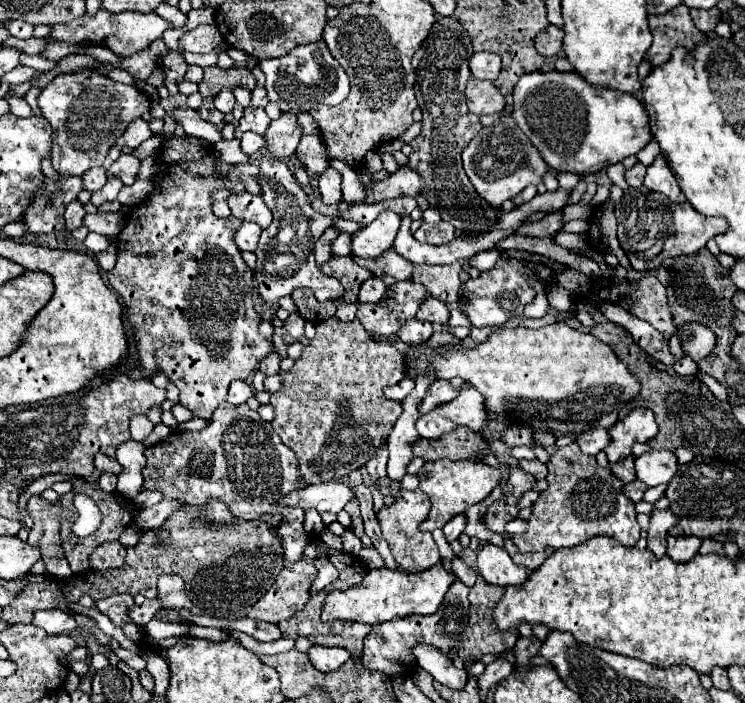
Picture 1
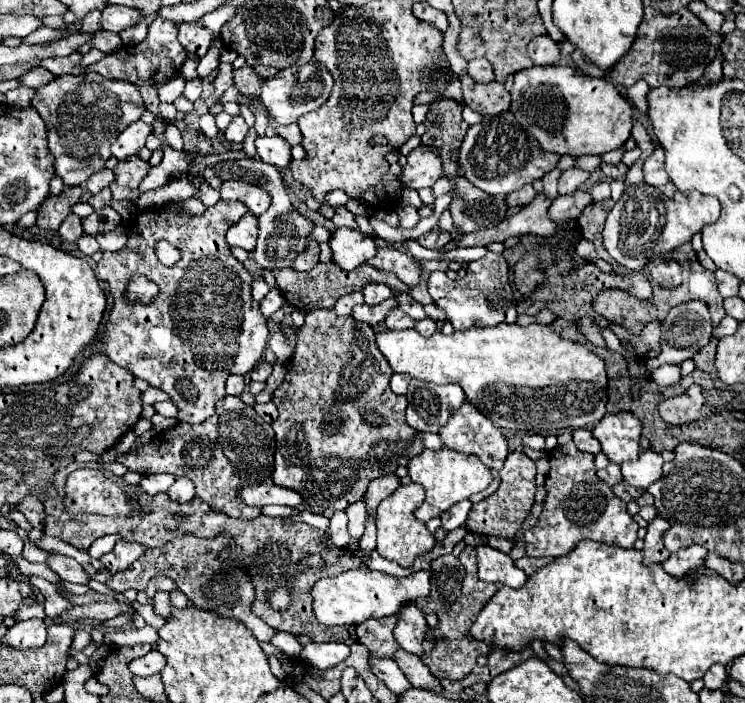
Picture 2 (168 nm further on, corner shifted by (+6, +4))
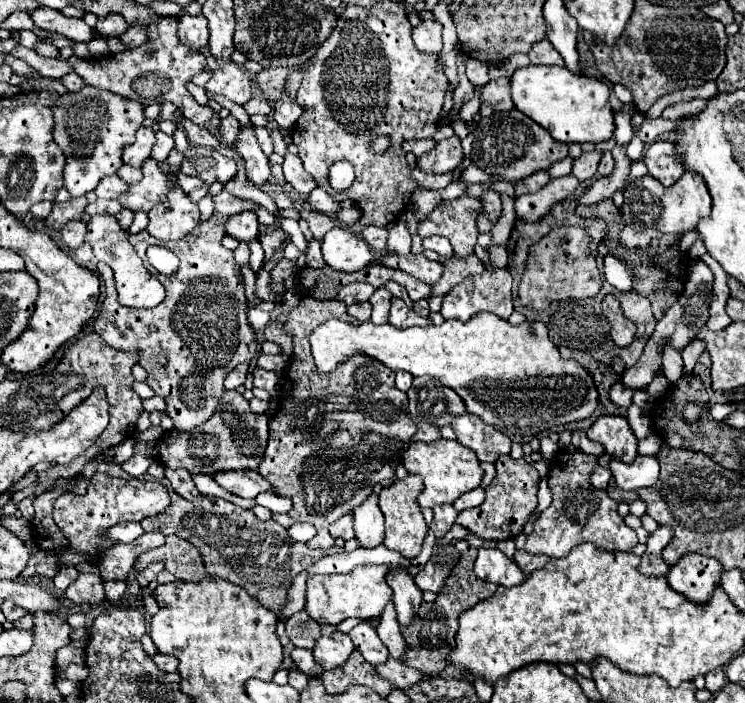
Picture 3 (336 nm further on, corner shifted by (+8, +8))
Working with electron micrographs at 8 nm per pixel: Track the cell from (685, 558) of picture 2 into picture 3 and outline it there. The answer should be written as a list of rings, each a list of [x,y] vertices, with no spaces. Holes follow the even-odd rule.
[[[688,554],[670,568],[666,580],[676,592],[690,598],[690,602],[706,604],[720,586],[722,570],[722,564],[710,556]]]

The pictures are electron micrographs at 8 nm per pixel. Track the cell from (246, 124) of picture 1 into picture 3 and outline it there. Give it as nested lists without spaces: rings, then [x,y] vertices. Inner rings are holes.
[[[228,116],[228,118],[222,118],[220,120],[220,126],[218,126],[218,136],[220,136],[220,142],[224,144],[232,144],[236,140],[236,134],[238,134],[238,120],[234,116]]]

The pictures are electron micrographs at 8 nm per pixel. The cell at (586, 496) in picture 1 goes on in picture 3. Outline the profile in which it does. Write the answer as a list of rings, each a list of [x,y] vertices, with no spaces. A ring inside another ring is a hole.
[[[568,446],[558,452],[558,456],[550,462],[548,484],[552,490],[552,504],[540,514],[534,522],[532,534],[528,534],[524,550],[530,554],[546,554],[550,558],[566,556],[574,546],[590,542],[602,550],[632,550],[638,544],[636,532],[628,528],[618,514],[618,502],[608,496],[606,490],[596,490],[590,484],[590,474],[598,466],[598,458],[578,452]],[[566,456],[566,464],[564,464]]]

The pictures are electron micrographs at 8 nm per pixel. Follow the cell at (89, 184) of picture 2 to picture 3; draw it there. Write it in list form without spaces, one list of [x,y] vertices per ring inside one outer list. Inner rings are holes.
[[[106,176],[98,188],[94,190],[98,194],[98,198],[104,198],[104,200],[116,200],[118,196],[122,196],[126,192],[128,184],[124,180],[120,180],[118,176]]]

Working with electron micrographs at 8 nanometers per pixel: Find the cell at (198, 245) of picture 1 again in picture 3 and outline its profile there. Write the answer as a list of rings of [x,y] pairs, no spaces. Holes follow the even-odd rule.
[[[223,189],[220,194],[216,194],[214,198],[214,216],[208,222],[200,222],[194,232],[190,232],[186,238],[178,240],[178,242],[164,242],[164,240],[156,240],[152,238],[146,230],[140,232],[138,236],[130,236],[130,244],[134,246],[134,250],[138,252],[138,256],[142,260],[146,260],[146,248],[156,244],[156,246],[164,246],[168,250],[172,250],[178,258],[180,258],[180,270],[174,276],[164,276],[158,274],[150,264],[146,264],[146,268],[158,276],[158,280],[164,284],[166,288],[166,298],[148,310],[132,310],[126,308],[122,304],[118,304],[118,294],[116,294],[116,286],[114,286],[114,272],[106,266],[106,264],[98,264],[98,274],[104,282],[104,300],[100,306],[98,316],[94,318],[94,330],[106,340],[106,344],[124,350],[124,352],[134,352],[138,350],[140,354],[140,366],[146,368],[148,372],[148,386],[156,392],[156,396],[164,398],[166,402],[166,414],[172,418],[174,422],[174,430],[182,430],[182,432],[190,432],[196,426],[202,426],[216,410],[220,396],[224,394],[224,378],[228,376],[228,372],[232,368],[236,368],[238,364],[246,364],[252,360],[252,356],[258,352],[258,336],[256,332],[250,328],[248,320],[246,320],[246,296],[244,296],[244,280],[242,280],[242,272],[240,272],[240,264],[234,260],[234,254],[230,250],[226,250],[220,240],[222,236],[226,236],[224,232],[224,222],[228,216],[238,214],[242,210],[254,208],[254,204],[250,200],[240,200],[236,196],[232,196],[228,191]]]

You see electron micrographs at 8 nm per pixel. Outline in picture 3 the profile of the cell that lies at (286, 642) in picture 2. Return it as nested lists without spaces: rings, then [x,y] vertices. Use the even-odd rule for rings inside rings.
[[[296,648],[296,650],[292,652],[292,660],[294,660],[296,668],[302,670],[304,674],[308,674],[308,676],[316,676],[316,678],[320,678],[320,676],[324,674],[324,670],[320,668],[320,664],[318,664],[318,662],[314,660],[314,656],[312,656],[312,650]]]

